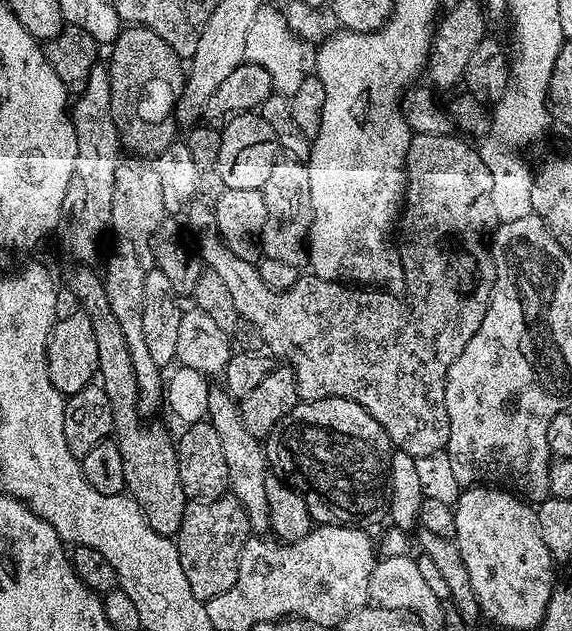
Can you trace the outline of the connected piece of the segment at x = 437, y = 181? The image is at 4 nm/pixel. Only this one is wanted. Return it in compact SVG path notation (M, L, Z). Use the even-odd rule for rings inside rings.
M413 133L404 168L406 185L402 203L402 225L398 230L399 241L400 238L404 241L403 249L406 251L403 255L406 293L403 296L389 296L379 288L353 288L348 284L327 282L315 276L297 277L295 284L289 290L272 290L266 284L262 284L262 276L253 263L234 256L234 252L230 252L230 248L226 248L226 244L216 233L216 216L209 203L207 206L206 203L200 202L201 200L193 201L186 211L186 219L188 218L189 228L196 233L196 238L200 241L198 253L204 259L205 267L218 272L218 277L226 283L226 289L230 291L230 297L234 300L234 308L238 308L241 319L254 324L254 328L258 328L258 332L262 332L265 347L269 351L272 349L271 353L277 359L280 357L280 360L283 360L294 372L297 399L301 402L313 402L327 398L354 400L358 404L362 404L362 408L366 408L366 412L370 412L370 416L374 416L374 420L378 420L378 424L382 424L386 436L395 449L418 458L439 454L448 445L450 416L446 416L446 380L450 372L450 364L454 364L454 360L458 360L462 356L462 348L466 348L466 344L470 344L470 336L474 336L474 332L478 332L478 324L482 324L482 316L486 316L492 299L492 289L496 279L496 262L492 259L490 235L495 231L498 223L494 212L494 200L490 196L490 168L486 168L484 154L471 141L452 134L430 136L429 134Z

